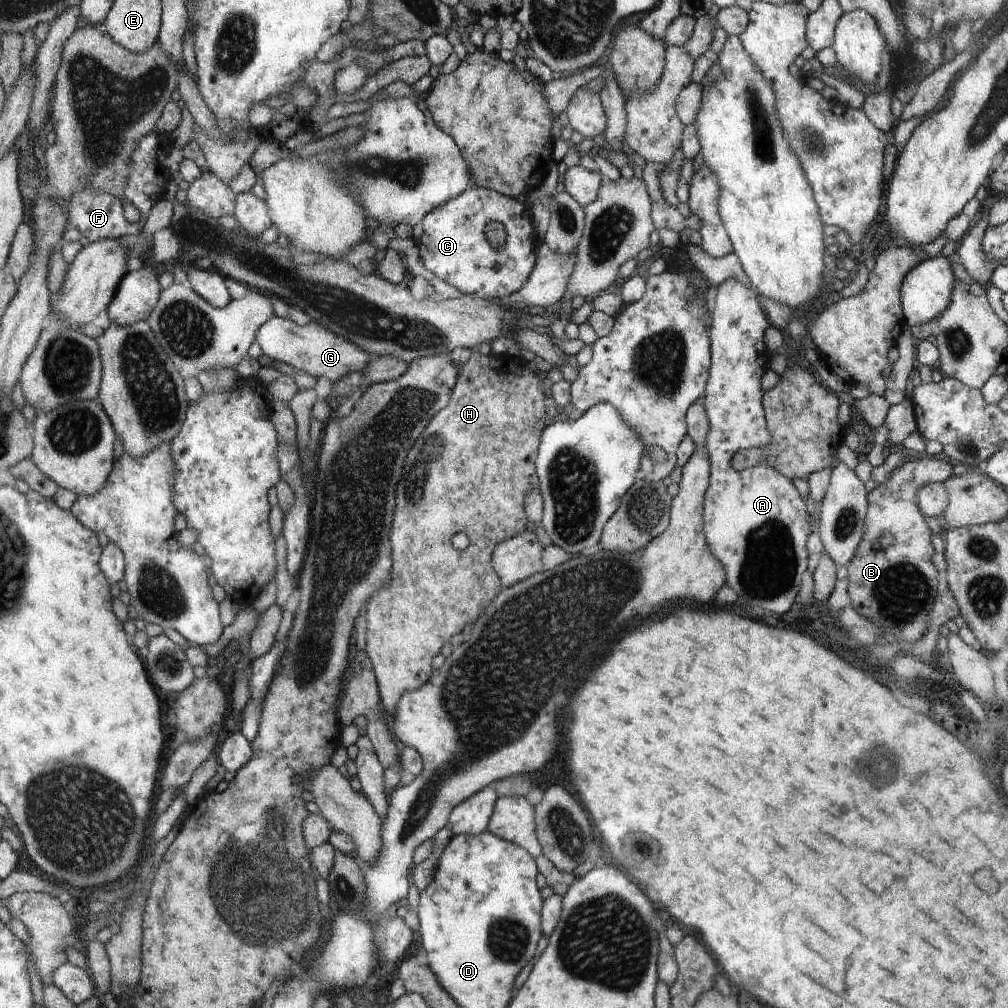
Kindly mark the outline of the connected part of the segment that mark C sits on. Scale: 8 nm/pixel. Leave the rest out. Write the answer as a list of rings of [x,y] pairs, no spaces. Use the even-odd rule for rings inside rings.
[[[474,185],[426,214],[421,220],[424,234],[420,239],[415,240],[415,243],[418,246],[422,264],[425,264],[426,268],[438,278],[442,278],[446,284],[456,286],[464,295],[483,299],[508,298],[524,286],[535,267],[537,246],[540,241],[535,236],[532,221],[531,209],[525,203],[502,196],[497,190]],[[492,221],[502,223],[506,231],[506,244],[498,249],[486,240],[484,234],[486,225]]]

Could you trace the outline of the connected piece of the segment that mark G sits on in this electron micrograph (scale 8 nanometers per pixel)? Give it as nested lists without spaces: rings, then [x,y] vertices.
[[[275,314],[262,325],[255,336],[255,342],[263,354],[267,354],[276,362],[290,364],[294,371],[302,370],[314,378],[328,378],[337,382],[352,372],[365,372],[371,354],[359,349],[346,338],[328,330],[325,326],[312,320],[307,325],[283,319]]]

